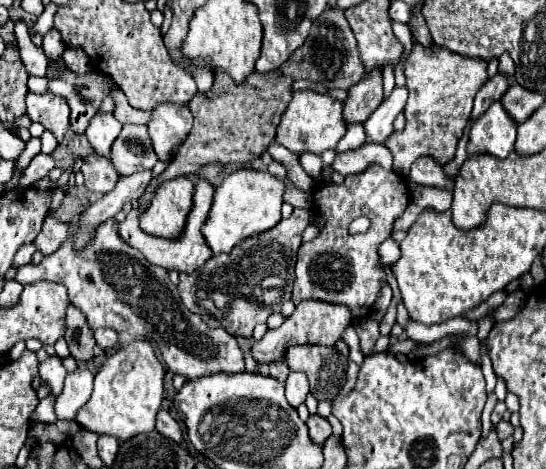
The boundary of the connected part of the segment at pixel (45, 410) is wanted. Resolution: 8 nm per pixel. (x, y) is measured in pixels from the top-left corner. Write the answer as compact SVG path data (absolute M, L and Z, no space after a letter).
M49 394L47 398L43 398L43 400L39 402L39 406L37 406L33 418L35 418L35 420L41 420L41 422L47 422L47 424L57 422L57 416L55 416L55 408L53 408L53 404L55 404L55 398Z

